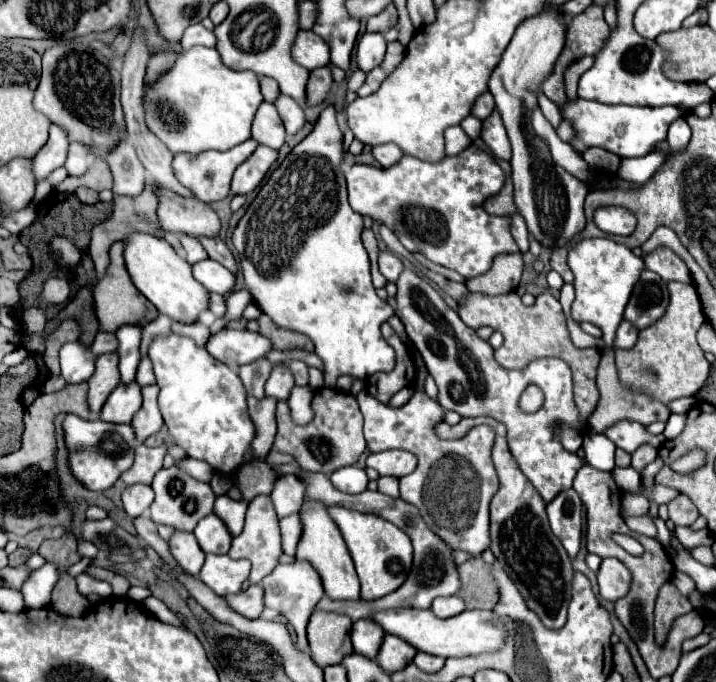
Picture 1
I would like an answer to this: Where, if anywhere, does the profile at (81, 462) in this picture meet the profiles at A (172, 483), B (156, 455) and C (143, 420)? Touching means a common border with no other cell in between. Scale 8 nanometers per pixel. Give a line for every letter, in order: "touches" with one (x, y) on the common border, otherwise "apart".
A: apart
B: touches (132, 462)
C: touches (134, 434)

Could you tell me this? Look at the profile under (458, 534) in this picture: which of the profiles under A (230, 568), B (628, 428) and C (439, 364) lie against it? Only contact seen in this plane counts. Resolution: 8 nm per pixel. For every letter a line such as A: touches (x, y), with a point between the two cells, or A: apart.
A: apart
B: apart
C: touches (423, 361)

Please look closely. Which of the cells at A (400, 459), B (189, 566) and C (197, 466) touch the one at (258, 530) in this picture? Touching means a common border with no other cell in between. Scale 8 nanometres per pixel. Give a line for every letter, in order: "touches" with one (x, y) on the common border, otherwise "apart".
A: apart
B: apart
C: apart

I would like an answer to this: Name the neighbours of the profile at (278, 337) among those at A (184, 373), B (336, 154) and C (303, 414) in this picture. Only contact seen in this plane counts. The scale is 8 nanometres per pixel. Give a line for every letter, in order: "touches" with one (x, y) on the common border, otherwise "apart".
A: apart
B: touches (289, 330)
C: apart

